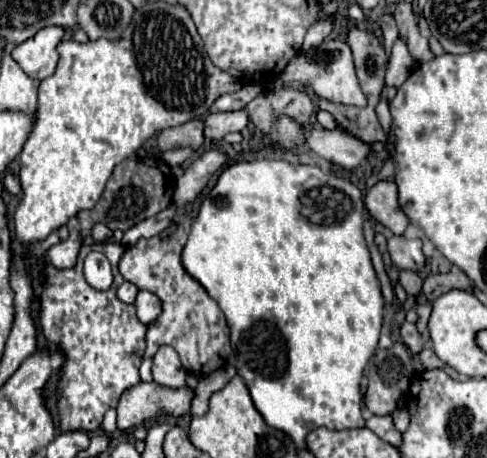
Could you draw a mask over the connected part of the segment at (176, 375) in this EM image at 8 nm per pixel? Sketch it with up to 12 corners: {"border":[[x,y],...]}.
{"border":[[173,347],[153,355],[153,381],[183,387],[185,371]]}

